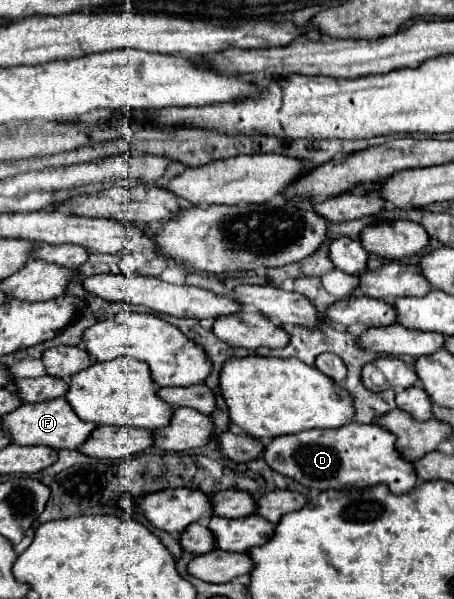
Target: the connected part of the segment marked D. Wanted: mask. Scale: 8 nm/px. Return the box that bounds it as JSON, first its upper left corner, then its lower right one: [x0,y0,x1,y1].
[264,423,418,495]

